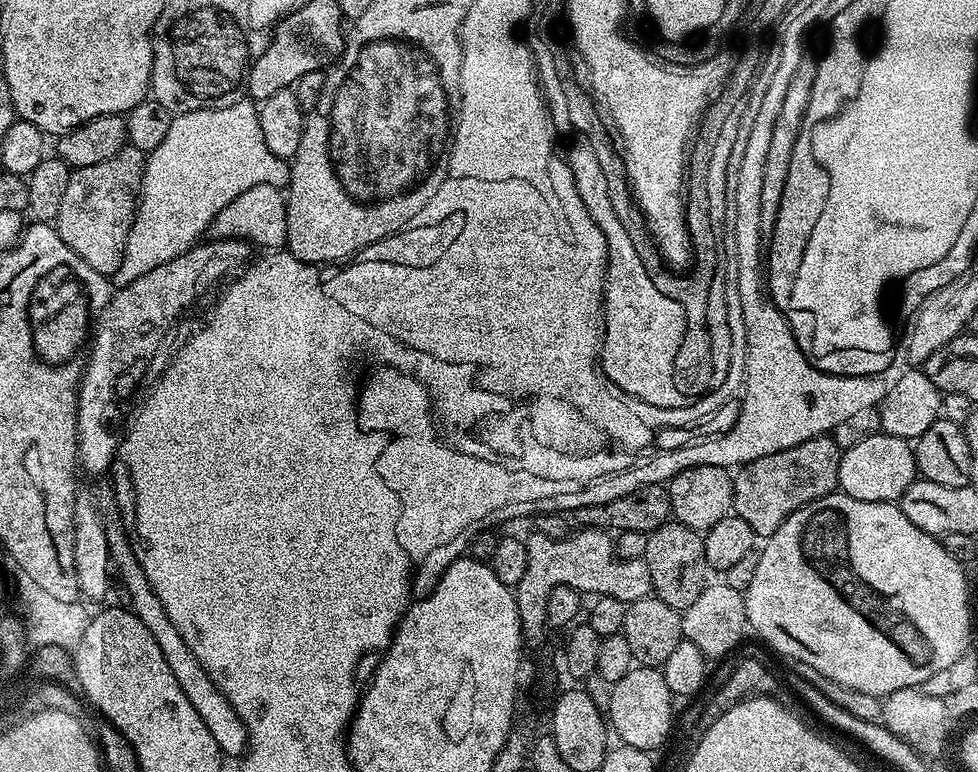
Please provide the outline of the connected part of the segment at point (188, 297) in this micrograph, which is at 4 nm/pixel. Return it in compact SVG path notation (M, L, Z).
M213 239L211 243L201 242L195 248L186 250L186 254L162 266L154 266L150 274L142 274L142 278L117 287L111 293L100 321L97 324L95 321L80 387L76 389L76 416L80 420L80 433L83 433L80 436L81 452L84 462L92 471L104 468L115 444L109 430L114 414L114 386L135 369L147 351L155 347L160 332L172 317L187 313L188 307L199 296L206 295L227 272L235 273L249 263L250 248L245 241Z

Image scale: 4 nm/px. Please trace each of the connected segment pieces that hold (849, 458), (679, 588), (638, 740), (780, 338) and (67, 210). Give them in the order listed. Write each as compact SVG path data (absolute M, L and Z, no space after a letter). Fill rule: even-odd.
M877 434L870 438L862 438L858 446L843 449L838 470L839 491L862 502L887 504L899 501L900 495L911 486L917 476L913 445L902 438Z
M669 522L649 532L646 554L642 559L646 570L650 570L650 582L656 599L666 602L666 606L671 608L683 610L690 607L709 583L710 569L706 562L703 535L685 524Z
M634 666L617 684L613 686L613 697L606 713L610 721L610 728L613 733L620 735L620 744L629 744L638 750L649 754L655 753L655 748L660 748L668 740L672 732L672 703L674 697L670 686L666 686L666 678L660 668L646 668Z
M801 14L796 19L796 24L789 24L781 40L781 58L778 66L774 66L774 74L770 74L770 83L767 84L766 94L763 95L762 106L755 115L754 127L750 130L750 138L746 142L746 151L743 152L742 162L739 163L738 182L735 183L735 213L730 218L730 248L736 251L734 268L738 272L738 299L742 302L742 322L746 322L746 346L748 347L748 361L745 370L747 377L742 385L742 399L740 400L740 413L728 433L721 436L711 436L699 442L691 442L678 450L660 451L654 458L632 462L632 465L621 467L618 474L610 478L598 478L582 490L574 490L572 494L552 495L548 504L556 504L556 508L581 508L582 506L598 506L596 500L614 502L614 498L622 498L622 494L630 494L636 488L647 484L667 485L682 470L690 466L722 466L735 470L741 464L754 462L754 458L766 458L766 454L778 454L782 450L790 450L790 446L798 446L815 436L826 436L833 432L845 418L854 413L877 407L878 391L876 392L876 376L832 376L829 372L820 372L815 366L808 363L802 354L798 342L788 325L788 319L780 313L775 304L772 308L764 308L760 304L760 275L766 272L766 264L762 259L762 181L766 171L766 157L770 151L770 142L774 135L774 118L778 118L782 111L782 101L786 98L786 90L793 81L796 72L801 71L800 59L804 56L804 35L812 28L813 17Z
M125 146L114 158L106 158L106 162L73 170L54 221L62 242L66 242L90 270L98 270L98 274L109 278L122 264L129 232L136 220L140 187L144 185L145 159L146 153L142 150Z

